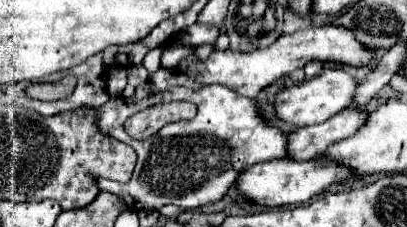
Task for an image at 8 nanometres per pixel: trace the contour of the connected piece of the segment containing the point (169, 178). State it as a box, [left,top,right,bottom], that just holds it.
[99,86,287,210]

